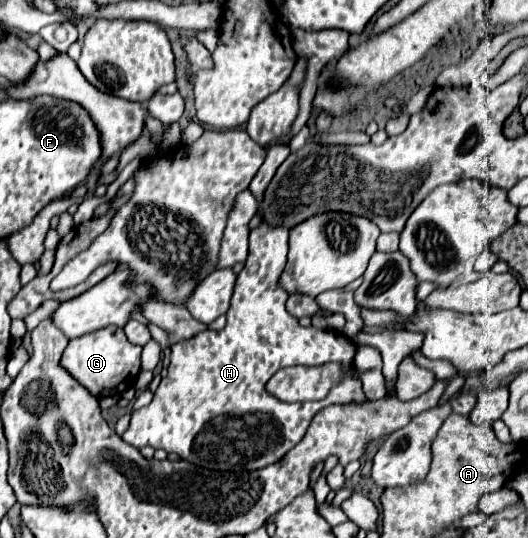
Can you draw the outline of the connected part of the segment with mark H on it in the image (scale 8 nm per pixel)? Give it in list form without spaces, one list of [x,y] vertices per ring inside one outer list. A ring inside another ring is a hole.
[[[265,224],[257,226],[249,234],[249,256],[243,272],[237,276],[237,284],[231,296],[231,306],[227,310],[227,324],[219,332],[203,330],[191,340],[183,340],[171,346],[171,364],[167,376],[161,380],[153,400],[149,406],[135,410],[131,416],[131,426],[121,434],[121,438],[135,446],[153,446],[155,450],[175,452],[183,460],[205,466],[209,470],[221,472],[241,472],[241,470],[259,470],[269,464],[279,462],[305,434],[313,416],[329,404],[363,404],[365,394],[361,390],[361,382],[351,378],[349,372],[353,368],[353,358],[357,346],[353,340],[345,338],[335,330],[321,330],[315,326],[299,326],[297,320],[285,312],[287,292],[279,286],[279,278],[287,264],[287,238],[289,232],[285,228],[265,228]],[[327,362],[339,362],[343,370],[343,378],[329,390],[329,394],[321,402],[303,402],[289,404],[265,390],[267,380],[281,368],[289,366],[319,366]]]

